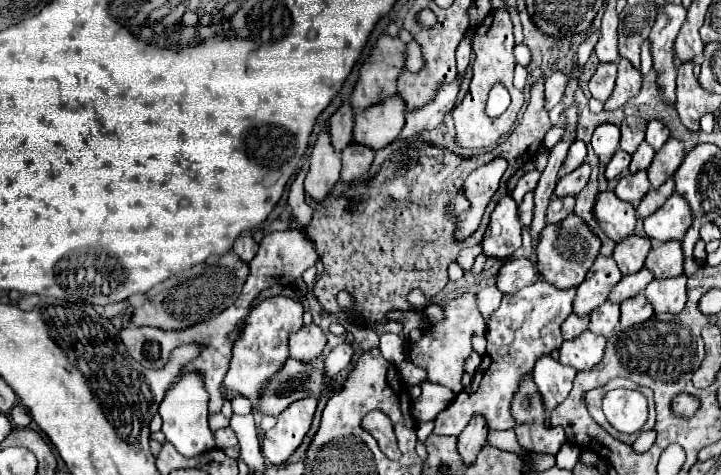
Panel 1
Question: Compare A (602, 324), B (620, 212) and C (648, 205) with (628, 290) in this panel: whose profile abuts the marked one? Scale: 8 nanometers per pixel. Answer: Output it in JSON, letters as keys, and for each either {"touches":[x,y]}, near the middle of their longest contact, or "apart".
{"A":{"touches":[613,302]},"B":"apart","C":"apart"}

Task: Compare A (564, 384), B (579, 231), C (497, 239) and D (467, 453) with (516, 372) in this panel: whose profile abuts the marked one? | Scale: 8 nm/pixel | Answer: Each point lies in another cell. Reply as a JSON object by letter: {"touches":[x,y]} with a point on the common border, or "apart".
{"A":{"touches":[536,361]},"B":{"touches":[555,286]},"C":"apart","D":{"touches":[471,418]}}

